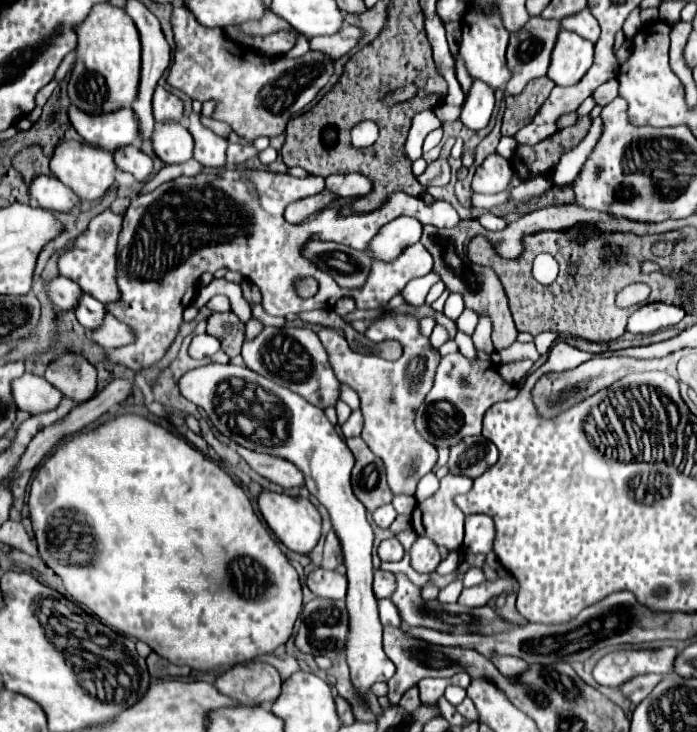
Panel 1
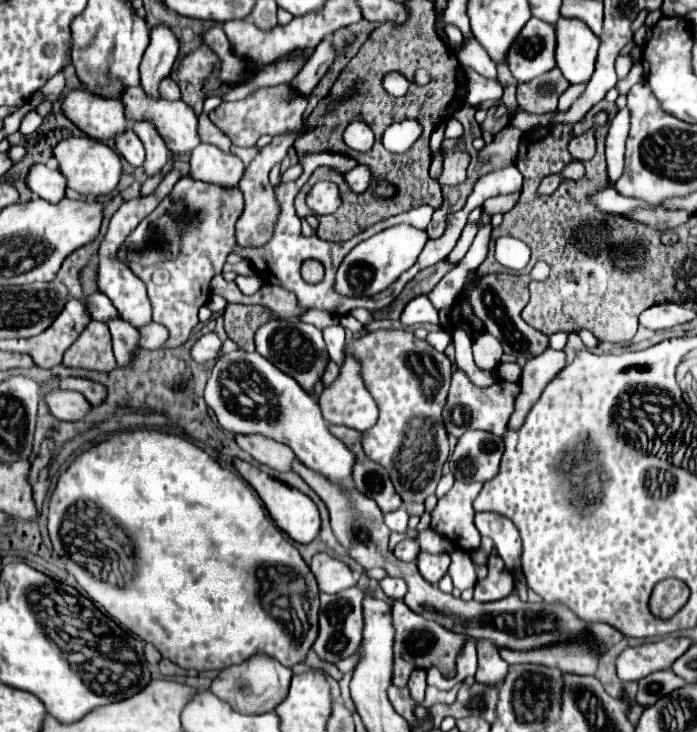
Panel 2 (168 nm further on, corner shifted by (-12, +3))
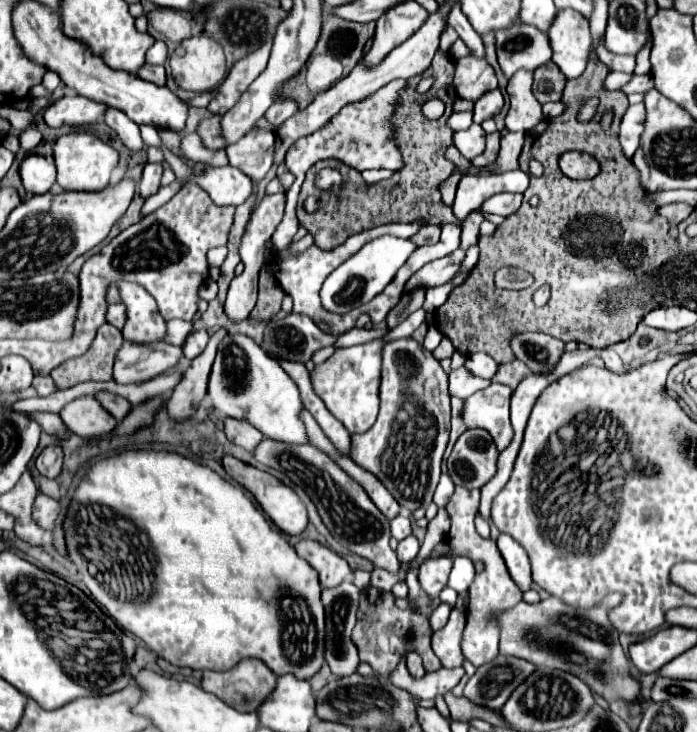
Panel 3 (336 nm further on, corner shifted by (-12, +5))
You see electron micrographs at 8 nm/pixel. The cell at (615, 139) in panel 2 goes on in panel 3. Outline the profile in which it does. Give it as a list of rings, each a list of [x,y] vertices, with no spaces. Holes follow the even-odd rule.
[[[634,104],[626,110],[622,124],[620,124],[620,144],[624,154],[628,154],[628,158],[634,156],[634,152],[638,150],[640,144],[640,136],[644,132],[644,118],[646,118],[646,108],[644,104]]]

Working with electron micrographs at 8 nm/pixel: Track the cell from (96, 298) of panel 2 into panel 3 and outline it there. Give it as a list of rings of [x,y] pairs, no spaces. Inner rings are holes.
[[[112,304],[108,306],[108,314],[106,314],[106,320],[116,326],[116,328],[124,328],[126,324],[126,306],[124,304]]]

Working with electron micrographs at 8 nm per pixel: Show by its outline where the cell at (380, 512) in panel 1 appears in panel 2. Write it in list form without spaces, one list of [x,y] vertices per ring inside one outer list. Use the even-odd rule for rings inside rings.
[[[404,506],[398,508],[398,510],[394,510],[394,512],[388,512],[388,514],[384,516],[384,522],[386,522],[386,526],[388,526],[390,530],[394,530],[394,532],[406,532],[408,514],[406,514]]]

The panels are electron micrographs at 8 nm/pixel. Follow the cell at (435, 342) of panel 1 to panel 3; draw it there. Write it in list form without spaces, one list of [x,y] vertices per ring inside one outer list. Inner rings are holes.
[[[430,324],[430,326],[428,326],[426,340],[424,340],[424,344],[422,344],[422,346],[424,346],[426,350],[430,350],[430,352],[432,352],[432,350],[434,350],[434,348],[440,344],[440,340],[442,340],[440,330],[436,330],[436,328],[434,328],[434,324]]]

